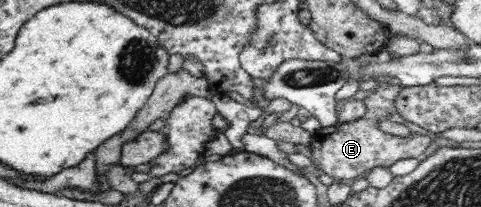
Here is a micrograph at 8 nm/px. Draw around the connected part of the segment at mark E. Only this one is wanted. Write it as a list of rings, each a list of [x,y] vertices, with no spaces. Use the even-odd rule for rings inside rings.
[[[378,82],[378,84],[375,92],[364,101],[367,107],[364,117],[351,122],[336,123],[330,128],[322,127],[309,135],[313,155],[312,164],[336,180],[356,180],[358,175],[362,175],[364,171],[370,171],[373,167],[389,168],[400,159],[418,157],[430,146],[430,138],[419,132],[411,131],[409,134],[400,136],[386,133],[376,127],[378,119],[385,118],[396,111],[394,100],[402,87],[401,84],[398,86],[388,86],[385,82]]]

